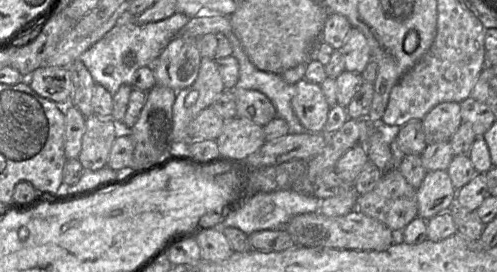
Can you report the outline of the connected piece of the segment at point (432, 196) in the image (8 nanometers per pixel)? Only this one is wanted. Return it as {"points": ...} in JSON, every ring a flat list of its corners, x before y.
{"points":[[446,170,427,172,417,190,418,217,428,221,454,207,457,190]]}

